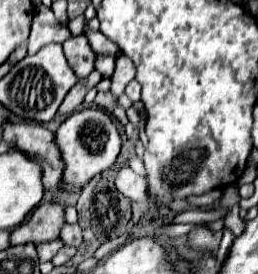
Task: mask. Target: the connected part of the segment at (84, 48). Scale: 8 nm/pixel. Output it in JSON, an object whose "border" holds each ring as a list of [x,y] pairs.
{"border":[[[85,34],[71,36],[63,46],[65,46],[65,58],[79,78],[85,78],[95,70],[97,56],[95,56],[95,52],[89,44],[89,38]]]}

